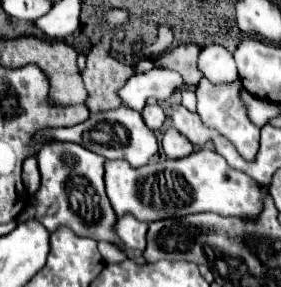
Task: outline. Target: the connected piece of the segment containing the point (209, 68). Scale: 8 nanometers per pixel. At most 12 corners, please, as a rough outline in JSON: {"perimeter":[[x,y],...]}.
{"perimeter":[[217,44],[201,48],[199,72],[209,82],[239,78],[233,56]]}

